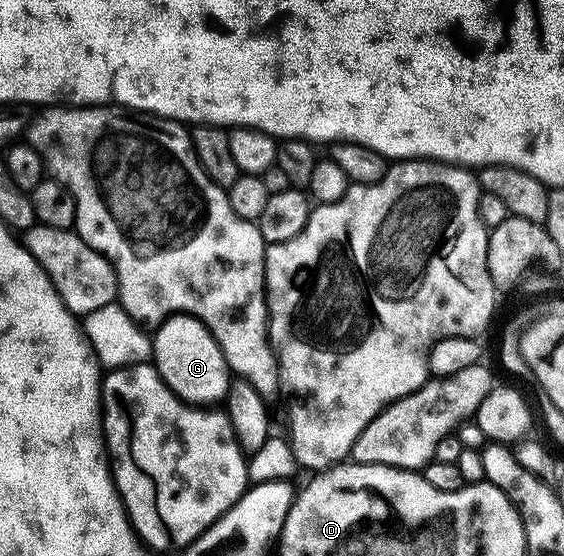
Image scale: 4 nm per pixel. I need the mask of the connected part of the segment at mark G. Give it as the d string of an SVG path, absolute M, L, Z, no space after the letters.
M174 313L156 326L151 340L152 364L176 397L191 405L207 407L220 402L228 393L231 380L229 365L219 343L215 343L211 331L197 317Z

